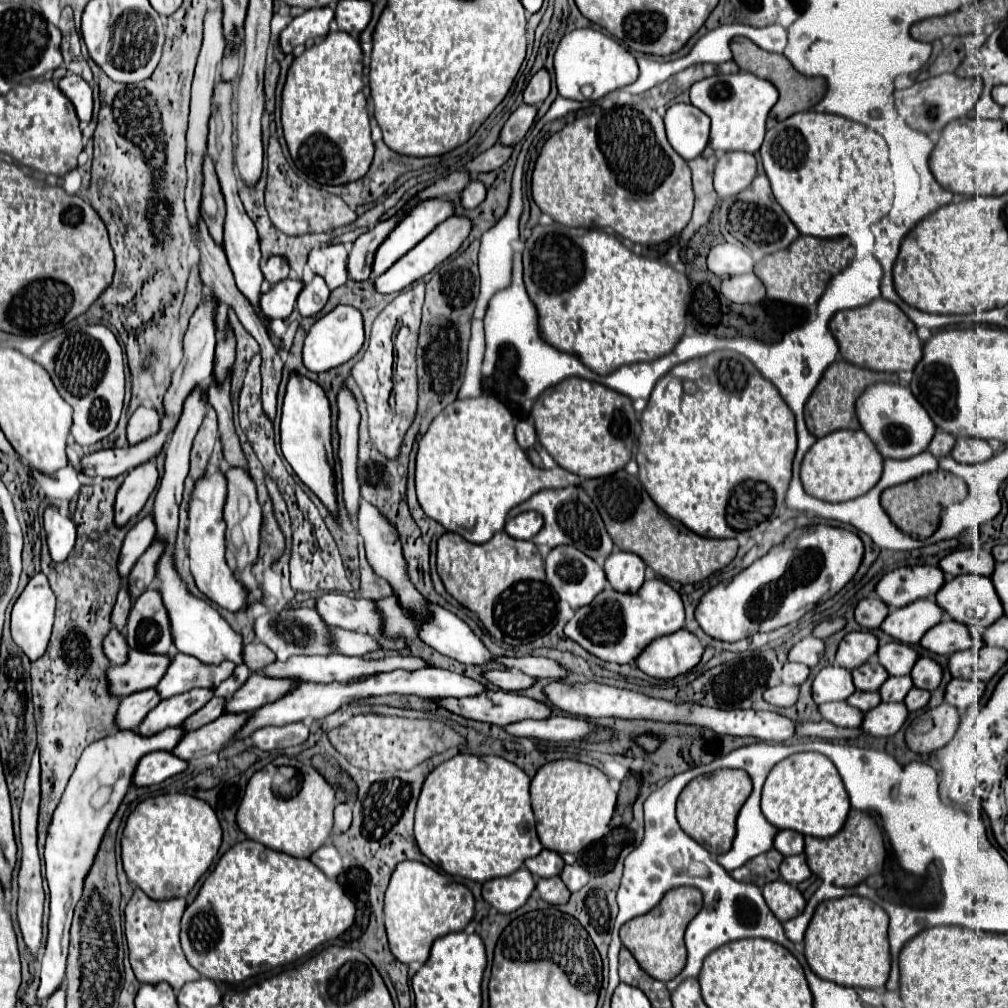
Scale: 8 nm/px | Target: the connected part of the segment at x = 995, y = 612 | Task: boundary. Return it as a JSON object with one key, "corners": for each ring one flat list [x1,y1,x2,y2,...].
{"corners":[[958,575,948,579,942,589,936,593,936,603,942,607,942,611,966,626,976,626,979,629,986,629,986,625,994,623,996,619,1000,619,1004,615,1002,611,1002,603,992,587,992,581,984,575]]}

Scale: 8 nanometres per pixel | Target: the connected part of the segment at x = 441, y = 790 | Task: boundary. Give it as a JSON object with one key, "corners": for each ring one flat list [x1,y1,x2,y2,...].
{"corners":[[456,755,438,765,424,781,414,821,414,835,420,851,440,869,450,875,484,883,494,877,514,873,526,859,542,851,534,829,534,815,530,807,530,777,514,763,496,755]]}

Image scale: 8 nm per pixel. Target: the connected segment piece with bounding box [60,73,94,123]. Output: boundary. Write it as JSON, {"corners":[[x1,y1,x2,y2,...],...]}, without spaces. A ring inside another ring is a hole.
{"corners":[[68,73,62,81,60,81,60,89,62,93,74,103,78,119,82,123,90,123,92,121,92,109,94,109,94,101,92,101,92,87,78,75]]}

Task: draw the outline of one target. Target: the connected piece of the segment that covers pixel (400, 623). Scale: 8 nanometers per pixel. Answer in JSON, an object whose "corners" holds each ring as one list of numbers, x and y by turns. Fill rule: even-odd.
{"corners":[[394,595,384,601,376,601,376,605,382,611,388,635,404,635,408,641,416,639,416,619,410,619,410,615,398,605]]}

